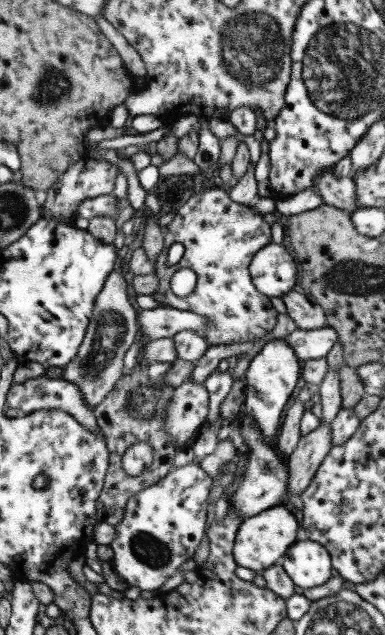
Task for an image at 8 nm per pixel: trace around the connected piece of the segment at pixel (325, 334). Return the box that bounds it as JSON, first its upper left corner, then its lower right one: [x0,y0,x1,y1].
[282,326,339,361]

